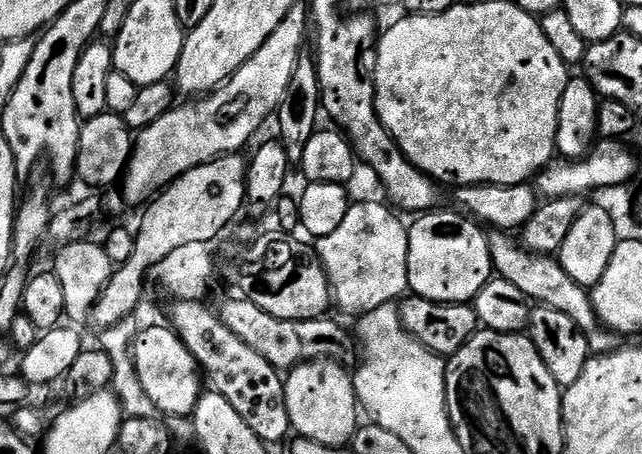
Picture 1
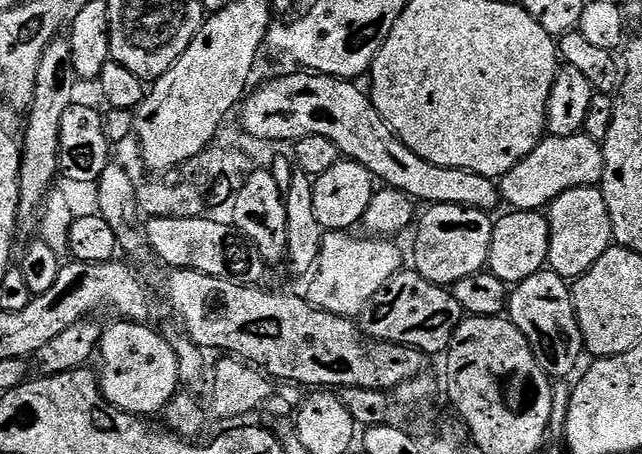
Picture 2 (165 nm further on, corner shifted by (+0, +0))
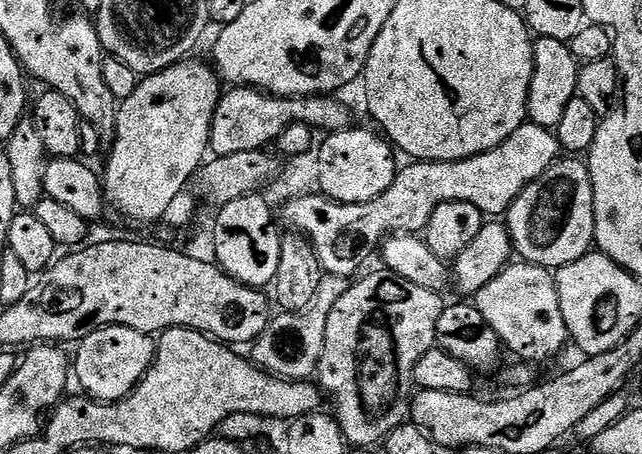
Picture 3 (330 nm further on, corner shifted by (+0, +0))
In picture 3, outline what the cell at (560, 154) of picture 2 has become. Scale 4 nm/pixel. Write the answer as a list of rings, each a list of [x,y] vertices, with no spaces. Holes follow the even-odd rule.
[[[527,121],[519,127],[502,144],[494,150],[475,155],[474,158],[451,160],[438,163],[436,161],[415,161],[410,166],[401,167],[391,183],[389,190],[380,194],[370,202],[358,204],[344,204],[337,200],[330,200],[323,194],[308,197],[294,198],[283,205],[282,220],[289,229],[300,232],[312,243],[318,254],[321,266],[329,276],[352,278],[355,277],[368,258],[383,245],[384,240],[391,234],[418,234],[428,227],[430,216],[439,205],[446,202],[470,202],[478,206],[480,211],[490,218],[505,215],[510,205],[517,200],[522,192],[532,181],[536,181],[545,173],[551,164],[561,157],[560,141],[555,133],[548,128],[540,127],[532,121]]]

